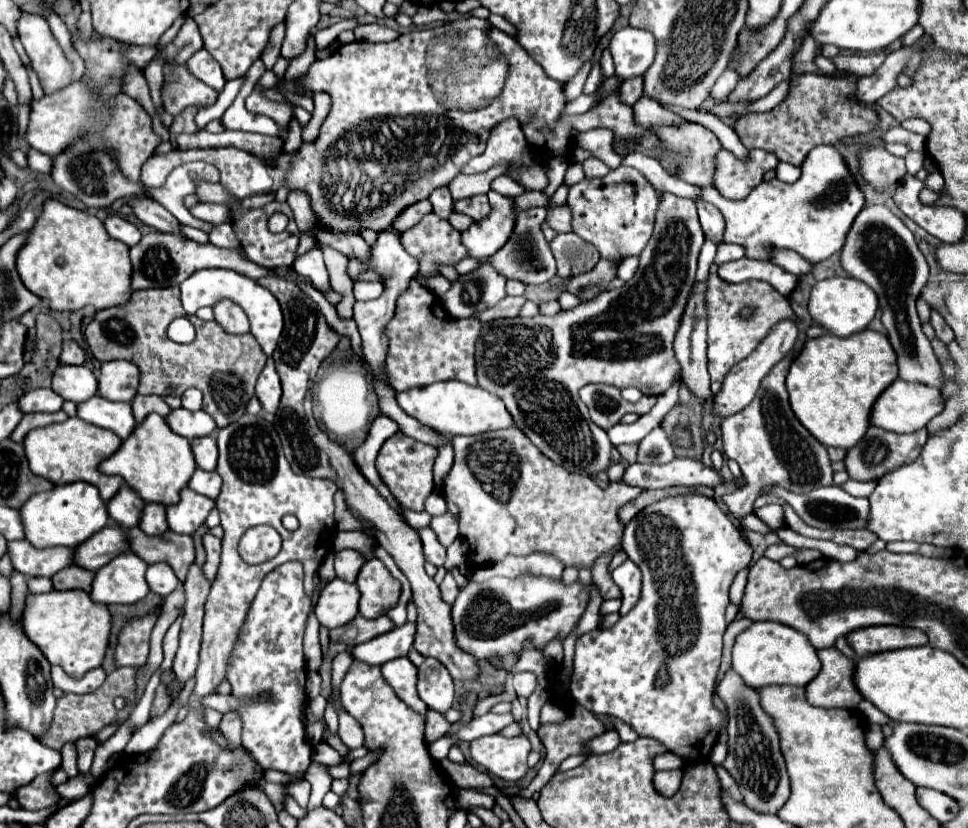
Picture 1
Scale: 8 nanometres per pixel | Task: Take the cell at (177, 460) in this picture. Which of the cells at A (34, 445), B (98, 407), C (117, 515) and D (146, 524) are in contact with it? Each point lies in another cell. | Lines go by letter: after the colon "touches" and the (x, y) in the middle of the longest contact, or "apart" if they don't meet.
A: touches (106, 459)
B: touches (131, 433)
C: touches (135, 491)
D: touches (157, 503)

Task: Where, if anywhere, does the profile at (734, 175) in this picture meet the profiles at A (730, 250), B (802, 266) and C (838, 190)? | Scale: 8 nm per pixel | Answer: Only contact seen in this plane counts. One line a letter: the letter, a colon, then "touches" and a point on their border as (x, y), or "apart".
A: apart
B: apart
C: touches (736, 199)

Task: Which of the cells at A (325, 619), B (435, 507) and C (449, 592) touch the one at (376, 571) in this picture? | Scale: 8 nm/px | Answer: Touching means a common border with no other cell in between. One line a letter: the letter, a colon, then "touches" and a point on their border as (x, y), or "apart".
A: touches (360, 596)
B: apart
C: apart

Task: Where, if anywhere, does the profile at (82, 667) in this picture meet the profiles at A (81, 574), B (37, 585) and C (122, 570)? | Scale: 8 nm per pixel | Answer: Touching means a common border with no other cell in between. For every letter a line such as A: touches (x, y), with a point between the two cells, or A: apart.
A: touches (71, 589)
B: touches (40, 592)
C: touches (97, 601)

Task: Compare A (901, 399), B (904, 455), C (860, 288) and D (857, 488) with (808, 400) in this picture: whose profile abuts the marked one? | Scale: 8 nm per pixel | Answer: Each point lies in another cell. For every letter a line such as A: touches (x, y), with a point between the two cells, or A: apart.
A: touches (878, 397)
B: touches (860, 439)
C: touches (848, 335)
D: apart

